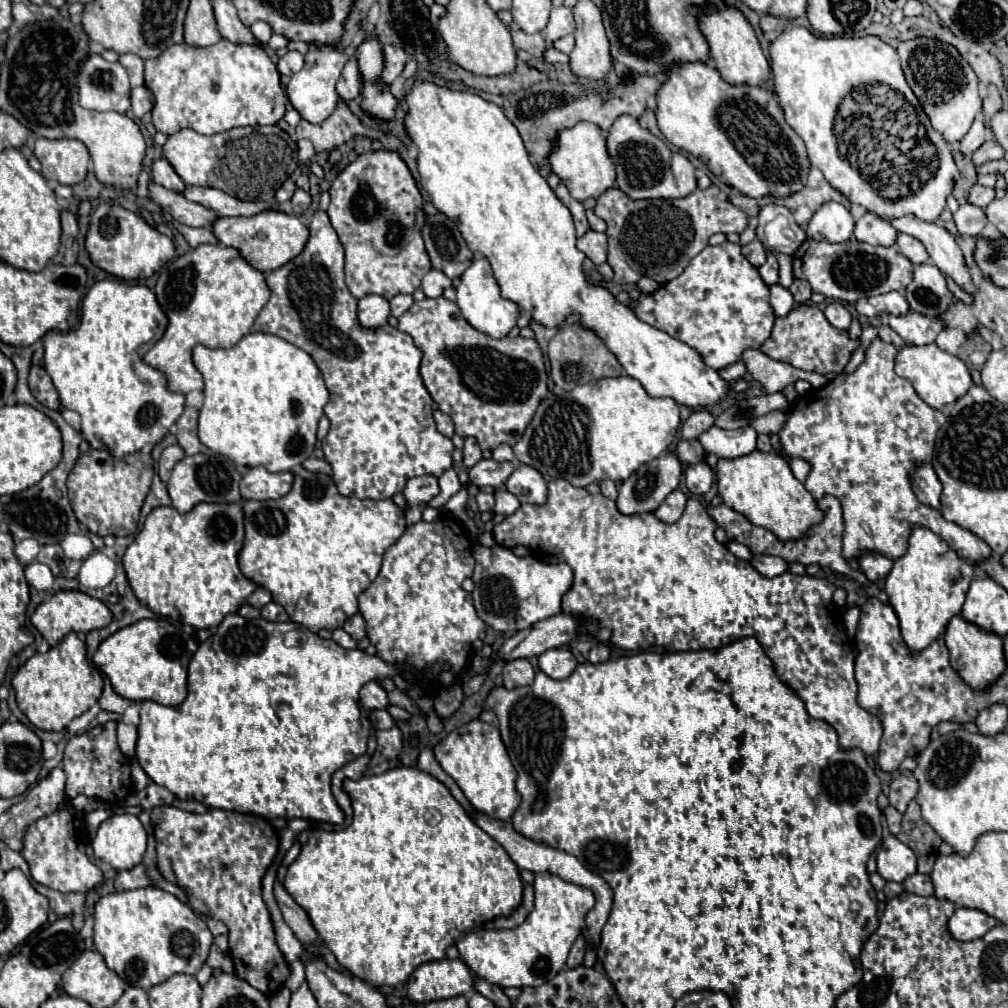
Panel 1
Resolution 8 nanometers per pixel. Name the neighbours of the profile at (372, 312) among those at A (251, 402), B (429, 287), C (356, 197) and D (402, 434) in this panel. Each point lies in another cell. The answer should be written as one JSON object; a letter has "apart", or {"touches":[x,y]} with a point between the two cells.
{"A":"apart","B":"apart","C":{"touches":[376,294]},"D":{"touches":[361,324]}}

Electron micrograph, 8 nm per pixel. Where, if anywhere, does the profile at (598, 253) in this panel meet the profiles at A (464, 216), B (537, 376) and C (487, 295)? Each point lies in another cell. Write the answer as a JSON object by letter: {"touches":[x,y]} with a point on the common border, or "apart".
{"A":{"touches":[579,249]},"B":"apart","C":"apart"}

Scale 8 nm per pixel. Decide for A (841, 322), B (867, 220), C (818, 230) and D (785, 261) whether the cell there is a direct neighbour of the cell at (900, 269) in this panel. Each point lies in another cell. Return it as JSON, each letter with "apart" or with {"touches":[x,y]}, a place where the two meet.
{"A":{"touches":[840,302]},"B":{"touches":[871,244]},"C":{"touches":[829,241]},"D":{"touches":[792,268]}}

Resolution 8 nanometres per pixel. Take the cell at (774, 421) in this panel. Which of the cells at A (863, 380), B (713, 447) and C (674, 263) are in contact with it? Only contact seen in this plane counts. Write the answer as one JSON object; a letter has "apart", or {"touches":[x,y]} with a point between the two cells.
{"A":{"touches":[783,422]},"B":{"touches":[754,429]},"C":"apart"}

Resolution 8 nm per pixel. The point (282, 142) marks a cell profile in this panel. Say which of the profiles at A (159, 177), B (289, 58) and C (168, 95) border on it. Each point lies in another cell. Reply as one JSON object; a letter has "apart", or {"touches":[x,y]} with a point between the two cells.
{"A":{"touches":[175,171]},"B":"apart","C":{"touches":[220,131]}}

